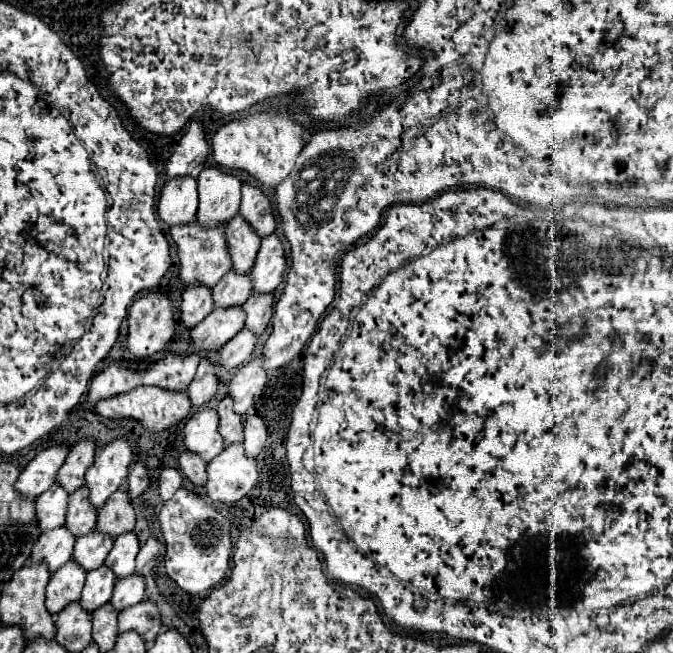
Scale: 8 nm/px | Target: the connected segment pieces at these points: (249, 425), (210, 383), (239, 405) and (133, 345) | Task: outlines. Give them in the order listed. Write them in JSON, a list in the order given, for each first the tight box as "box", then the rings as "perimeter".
[{"box":[245,415,267,457],"perimeter":[[[259,415],[245,417],[245,453],[249,457],[257,457],[267,441],[267,425]]]},{"box":[187,357,219,407],"perimeter":[[[209,357],[201,359],[195,379],[187,387],[193,407],[201,407],[203,403],[207,403],[217,393],[217,387],[219,387],[219,377],[215,373],[215,363]]]},{"box":[229,355,267,417],"perimeter":[[[259,355],[251,363],[241,365],[229,383],[229,393],[235,399],[233,407],[235,413],[243,417],[245,411],[259,401],[265,387],[267,387],[267,371],[263,367],[263,357]]]},{"box":[127,291,175,359],"perimeter":[[[161,291],[141,293],[129,307],[127,347],[135,359],[151,357],[165,349],[175,333],[173,303]]]}]

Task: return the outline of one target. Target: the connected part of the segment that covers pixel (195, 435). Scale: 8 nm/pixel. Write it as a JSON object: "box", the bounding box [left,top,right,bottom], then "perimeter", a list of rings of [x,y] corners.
{"box":[185,409,225,461],"perimeter":[[[199,409],[185,423],[185,447],[211,461],[225,449],[223,437],[219,437],[219,415],[215,409]]]}

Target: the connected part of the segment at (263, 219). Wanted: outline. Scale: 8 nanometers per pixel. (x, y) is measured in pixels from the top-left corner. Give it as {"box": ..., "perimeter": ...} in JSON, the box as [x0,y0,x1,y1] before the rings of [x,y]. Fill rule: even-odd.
{"box":[239,183,275,235],"perimeter":[[[245,183],[243,185],[243,199],[239,213],[251,223],[251,227],[261,235],[269,235],[275,231],[275,215],[273,215],[273,201],[265,195],[265,191],[257,185]]]}

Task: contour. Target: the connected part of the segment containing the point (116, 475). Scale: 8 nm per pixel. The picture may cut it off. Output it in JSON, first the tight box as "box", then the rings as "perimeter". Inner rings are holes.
{"box":[85,437,133,507],"perimeter":[[[117,437],[97,451],[95,463],[85,475],[85,485],[91,491],[89,499],[95,507],[101,507],[127,481],[131,463],[133,447],[125,437]]]}

